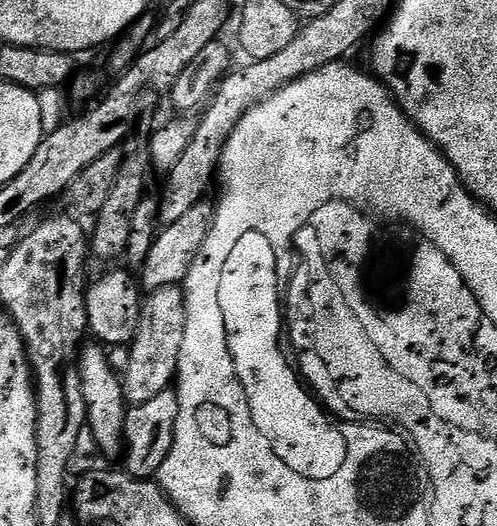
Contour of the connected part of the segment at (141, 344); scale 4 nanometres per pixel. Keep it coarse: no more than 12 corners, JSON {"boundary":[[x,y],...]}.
{"boundary":[[182,286],[145,295],[122,390],[130,406],[171,389],[185,323]]}

